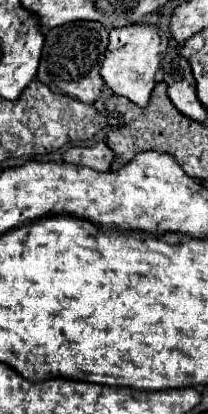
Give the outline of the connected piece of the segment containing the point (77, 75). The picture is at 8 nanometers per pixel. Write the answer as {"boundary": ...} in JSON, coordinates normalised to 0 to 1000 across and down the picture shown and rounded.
{"boundary":[[[356,51],[260,65],[221,80],[173,186],[269,225],[337,229],[394,249],[452,249],[500,210],[481,152],[500,147],[510,114],[519,114],[519,70],[490,56]]]}

